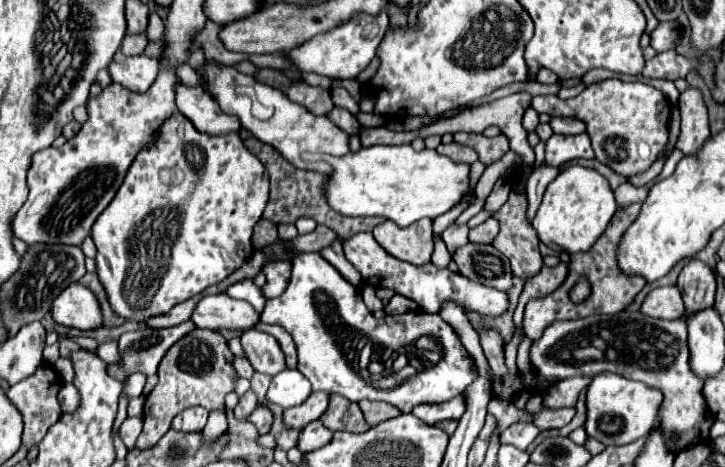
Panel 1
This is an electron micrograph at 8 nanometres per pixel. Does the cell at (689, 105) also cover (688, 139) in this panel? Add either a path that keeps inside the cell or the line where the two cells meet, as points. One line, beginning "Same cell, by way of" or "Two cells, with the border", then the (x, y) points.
Same cell, by way of (689, 122)

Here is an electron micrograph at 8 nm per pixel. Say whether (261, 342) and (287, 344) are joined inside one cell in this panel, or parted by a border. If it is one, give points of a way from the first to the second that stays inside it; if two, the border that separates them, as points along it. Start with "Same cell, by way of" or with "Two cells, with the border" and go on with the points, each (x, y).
Two cells, with the border (256, 328), (276, 338), (284, 352), (286, 368)

